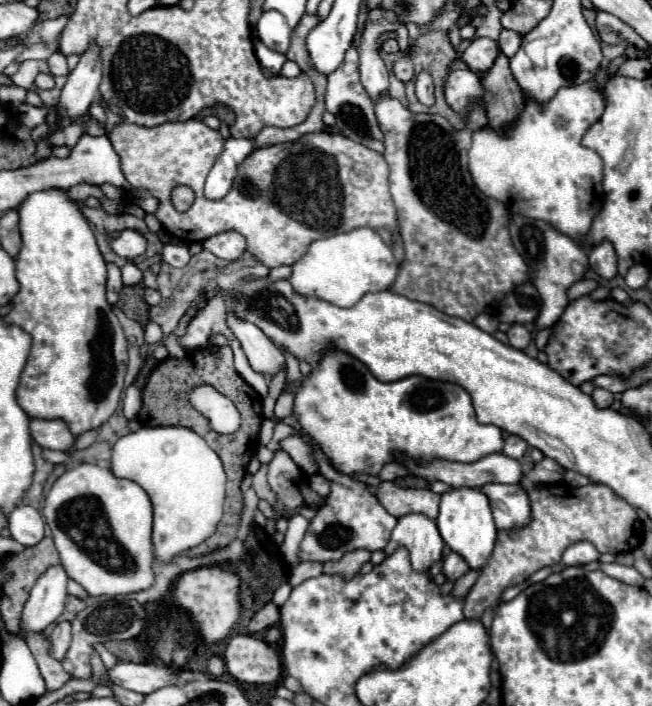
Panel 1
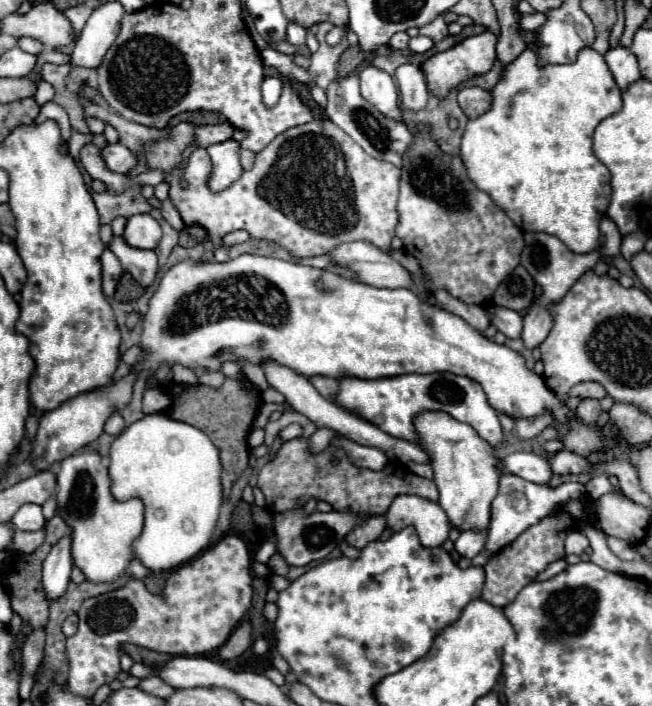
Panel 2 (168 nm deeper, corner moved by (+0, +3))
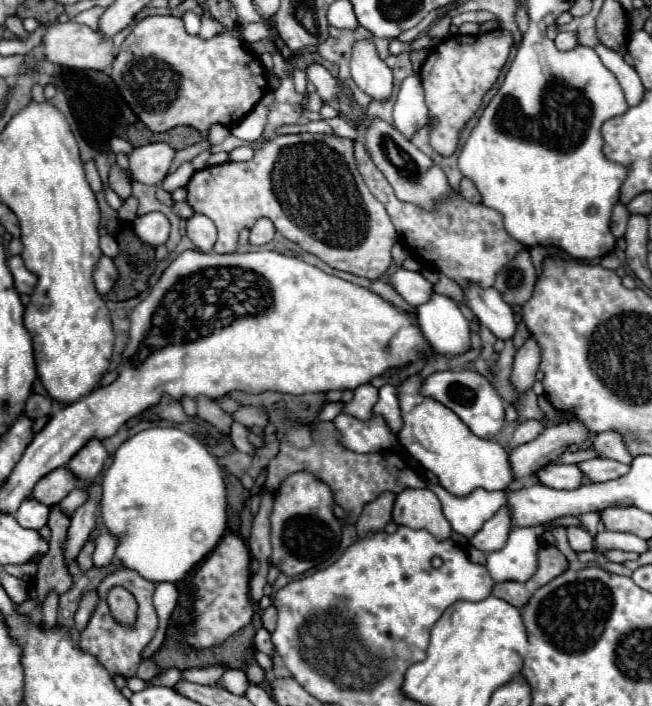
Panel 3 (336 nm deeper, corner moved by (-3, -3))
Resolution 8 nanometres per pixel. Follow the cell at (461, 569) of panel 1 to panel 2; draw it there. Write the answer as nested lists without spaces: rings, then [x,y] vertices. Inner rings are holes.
[[[483,528],[483,530],[461,530],[461,536],[455,542],[455,550],[461,556],[475,558],[479,552],[483,552],[485,542],[487,542],[487,534],[489,534],[489,528]]]

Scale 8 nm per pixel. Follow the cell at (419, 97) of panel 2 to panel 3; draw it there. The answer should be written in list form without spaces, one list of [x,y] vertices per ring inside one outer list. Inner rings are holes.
[[[412,74],[400,84],[400,92],[394,104],[394,126],[406,138],[412,138],[412,134],[426,124],[428,108],[424,104],[424,88],[420,84],[420,76]]]

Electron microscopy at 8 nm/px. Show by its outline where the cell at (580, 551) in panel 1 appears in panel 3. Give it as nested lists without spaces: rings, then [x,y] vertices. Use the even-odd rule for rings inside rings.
[[[568,526],[568,542],[572,546],[574,552],[588,552],[588,550],[594,550],[592,546],[592,536],[582,530],[582,528],[576,528],[576,526]]]

